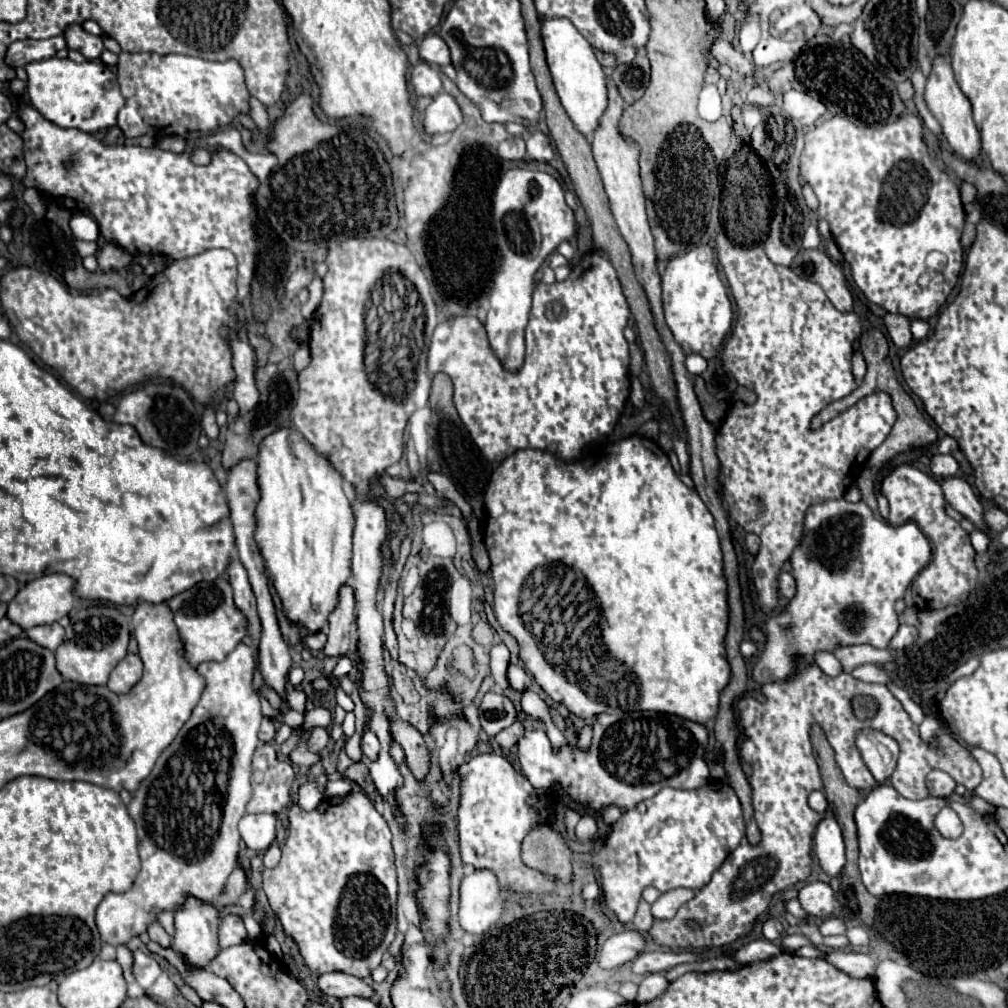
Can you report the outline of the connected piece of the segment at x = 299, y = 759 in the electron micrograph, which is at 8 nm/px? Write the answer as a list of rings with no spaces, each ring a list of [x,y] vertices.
[[[305,733],[305,735],[303,735],[303,741],[301,741],[301,743],[299,743],[299,747],[289,755],[289,759],[291,759],[293,763],[297,763],[297,765],[311,767],[313,763],[317,763],[317,761],[319,761],[319,755],[317,755],[317,753],[307,751],[307,737],[309,737],[309,733]]]

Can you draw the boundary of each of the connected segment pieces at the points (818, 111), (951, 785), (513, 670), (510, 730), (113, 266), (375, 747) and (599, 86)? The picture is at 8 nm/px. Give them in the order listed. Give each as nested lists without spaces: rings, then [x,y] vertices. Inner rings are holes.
[[[787,91],[783,95],[783,109],[793,119],[801,121],[801,125],[813,125],[827,111],[821,101],[809,97],[807,93],[801,93],[801,91]]]
[[[933,769],[927,775],[927,789],[929,789],[929,795],[931,797],[941,797],[941,799],[943,797],[949,797],[955,791],[955,787],[957,787],[957,783],[945,771]]]
[[[511,665],[509,671],[507,671],[507,677],[509,677],[511,687],[517,689],[517,691],[525,691],[531,685],[531,677],[529,677],[529,673],[523,667]]]
[[[515,721],[511,727],[507,727],[501,733],[497,733],[495,735],[495,741],[501,745],[503,751],[509,751],[519,741],[521,735],[523,735],[523,725],[519,721]]]
[[[105,243],[97,255],[97,263],[101,271],[120,271],[132,262],[133,257],[122,247],[113,243]]]
[[[367,729],[367,731],[363,733],[361,749],[363,749],[365,757],[369,757],[369,759],[375,759],[375,757],[377,757],[377,753],[379,753],[379,741],[377,741],[377,737],[375,737],[373,731]]]
[[[549,19],[543,21],[541,37],[547,53],[547,63],[551,69],[551,77],[561,99],[563,109],[573,121],[575,129],[585,137],[591,137],[601,123],[601,117],[607,109],[607,77],[603,67],[599,65],[593,47],[587,39],[575,29],[569,19]]]

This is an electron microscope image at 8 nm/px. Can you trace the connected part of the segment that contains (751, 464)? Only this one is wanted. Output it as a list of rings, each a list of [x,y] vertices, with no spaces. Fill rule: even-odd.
[[[721,233],[715,249],[737,303],[737,321],[731,329],[731,337],[723,343],[721,367],[731,373],[741,387],[757,393],[757,401],[753,405],[735,401],[715,435],[717,457],[721,463],[721,489],[729,517],[733,517],[745,531],[761,537],[761,547],[755,555],[751,575],[761,611],[771,613],[779,605],[777,577],[789,559],[789,553],[793,553],[797,541],[801,541],[801,529],[809,505],[841,499],[847,493],[847,489],[857,481],[871,451],[889,435],[897,421],[897,413],[891,397],[879,391],[859,399],[853,407],[839,413],[823,427],[811,429],[811,419],[825,409],[829,401],[843,399],[857,389],[857,381],[851,371],[851,355],[853,341],[861,335],[859,317],[855,313],[837,311],[817,283],[797,277],[789,267],[771,263],[763,247],[743,249],[733,245]]]

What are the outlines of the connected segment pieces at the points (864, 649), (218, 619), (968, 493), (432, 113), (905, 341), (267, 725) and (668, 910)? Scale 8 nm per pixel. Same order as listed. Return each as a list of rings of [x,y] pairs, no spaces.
[[[841,645],[833,653],[841,661],[845,673],[849,673],[851,669],[855,669],[857,665],[863,665],[863,663],[891,661],[891,653],[887,649],[873,649],[871,645]]]
[[[223,577],[211,583],[205,581],[197,583],[195,587],[171,597],[167,605],[179,629],[179,637],[183,643],[183,657],[193,667],[197,667],[203,661],[223,661],[235,649],[235,645],[247,635],[245,617],[235,607],[231,585]]]
[[[947,477],[941,481],[943,487],[943,495],[947,499],[947,503],[959,511],[961,515],[965,515],[969,521],[973,521],[981,531],[989,533],[987,525],[983,523],[983,507],[979,503],[979,499],[975,497],[971,485],[961,479],[961,477]]]
[[[439,93],[431,105],[425,109],[425,131],[437,135],[443,131],[453,131],[463,123],[463,113],[459,103],[449,93]]]
[[[887,313],[887,315],[883,317],[883,321],[885,321],[885,327],[887,327],[887,331],[889,331],[893,343],[895,343],[899,349],[911,347],[913,335],[911,335],[911,323],[909,323],[907,317]]]
[[[263,717],[263,721],[261,721],[261,729],[259,729],[259,739],[263,741],[263,743],[271,743],[273,739],[275,739],[275,723],[271,721],[271,719],[267,719],[267,717]]]
[[[673,889],[663,893],[653,905],[651,905],[651,913],[655,919],[673,919],[677,909],[687,903],[695,893],[691,889]]]

